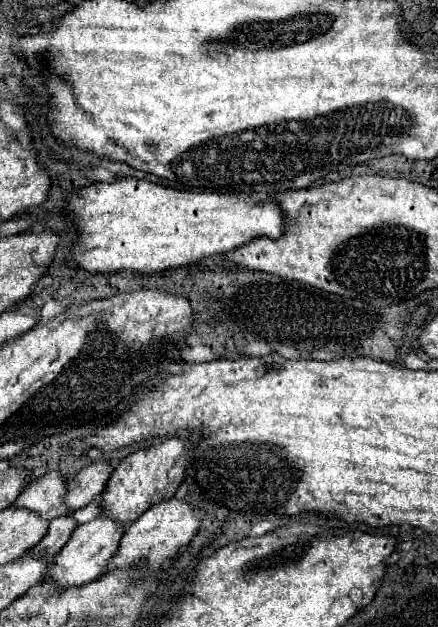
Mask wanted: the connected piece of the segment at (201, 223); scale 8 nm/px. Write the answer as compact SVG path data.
M136 177L90 185L70 197L68 211L80 231L72 263L92 273L120 269L156 273L234 251L256 237L278 239L286 225L286 213L272 201L174 189Z

